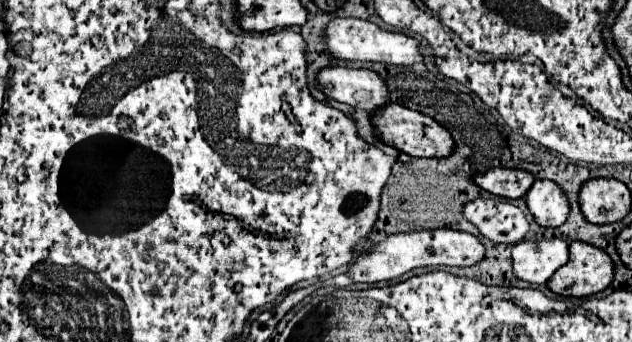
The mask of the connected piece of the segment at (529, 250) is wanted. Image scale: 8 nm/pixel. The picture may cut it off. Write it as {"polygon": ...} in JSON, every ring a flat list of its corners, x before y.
{"polygon":[[520,241,512,247,512,271,518,279,542,285,568,261,568,241]]}

